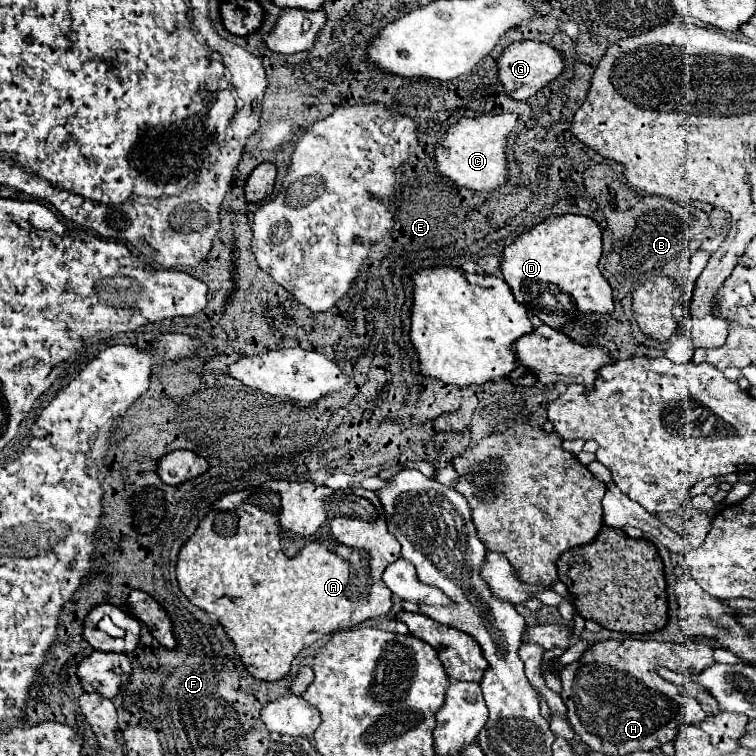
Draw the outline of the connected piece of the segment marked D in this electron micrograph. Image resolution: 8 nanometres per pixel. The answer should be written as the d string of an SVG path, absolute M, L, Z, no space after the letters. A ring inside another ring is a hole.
M556 215L548 217L538 225L532 225L524 233L520 233L510 245L502 251L504 261L500 263L500 271L504 275L504 281L510 285L514 297L528 309L528 313L534 313L542 323L560 329L564 323L570 321L570 313L612 313L612 289L608 281L602 277L598 269L598 261L602 255L602 231L598 223L594 223L590 217L582 215Z

